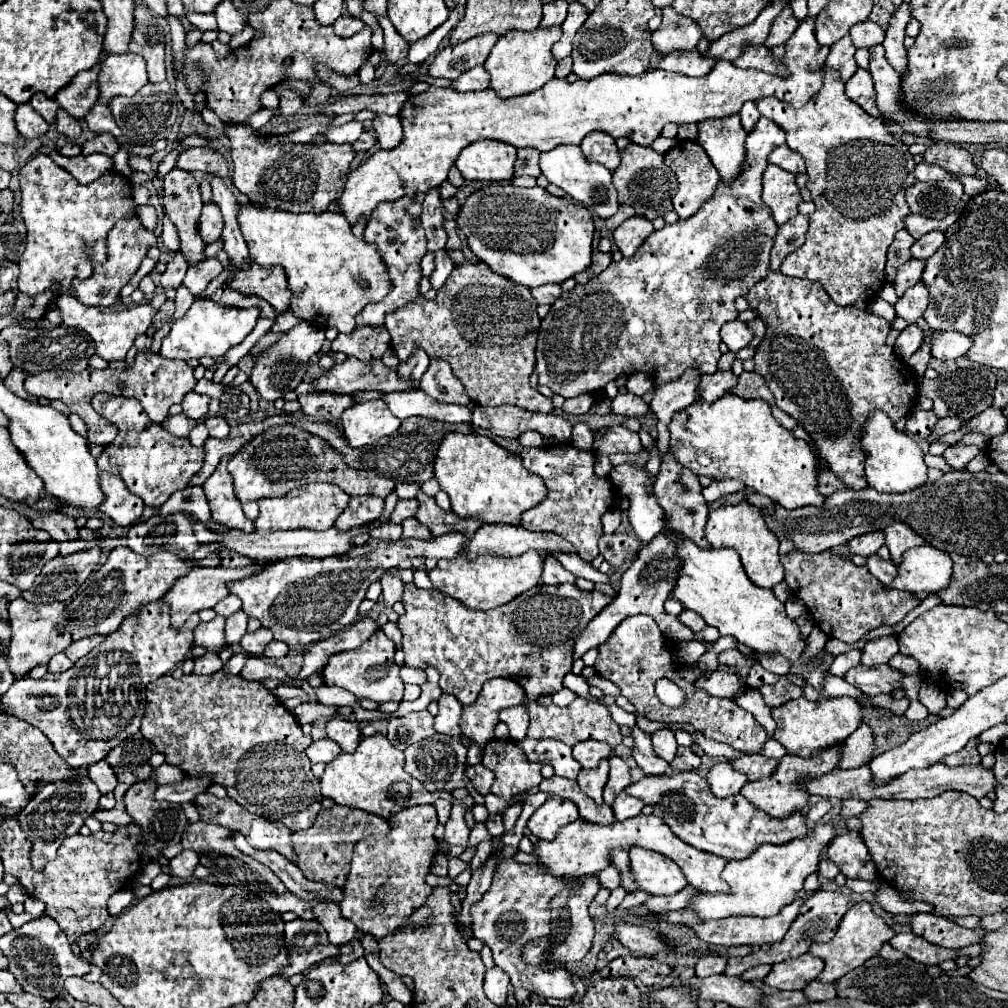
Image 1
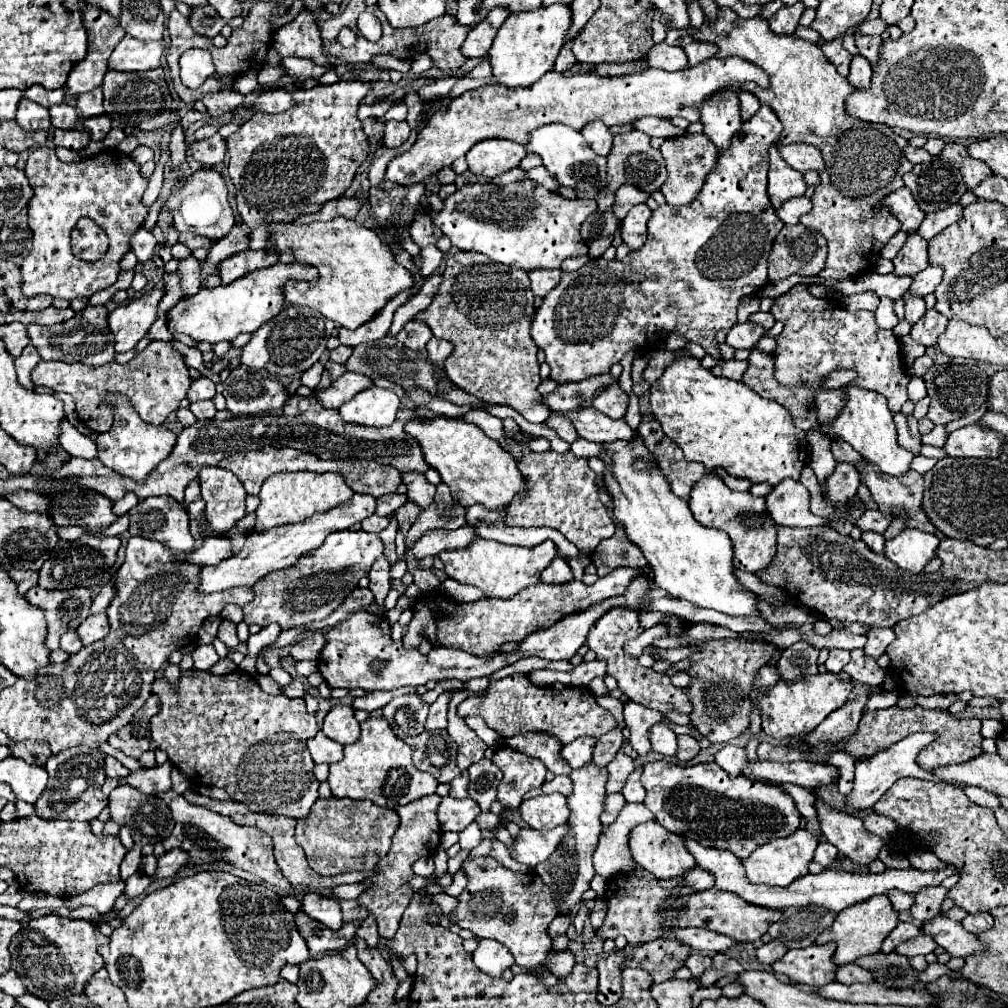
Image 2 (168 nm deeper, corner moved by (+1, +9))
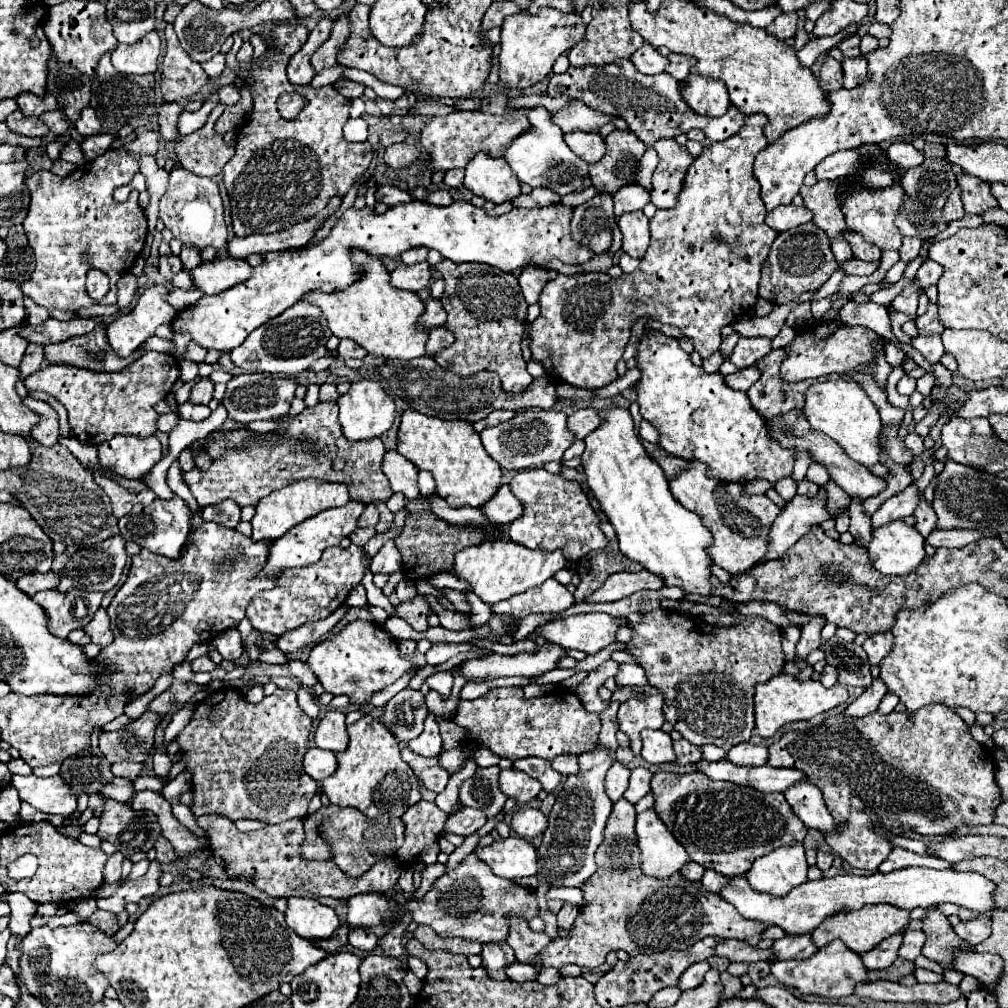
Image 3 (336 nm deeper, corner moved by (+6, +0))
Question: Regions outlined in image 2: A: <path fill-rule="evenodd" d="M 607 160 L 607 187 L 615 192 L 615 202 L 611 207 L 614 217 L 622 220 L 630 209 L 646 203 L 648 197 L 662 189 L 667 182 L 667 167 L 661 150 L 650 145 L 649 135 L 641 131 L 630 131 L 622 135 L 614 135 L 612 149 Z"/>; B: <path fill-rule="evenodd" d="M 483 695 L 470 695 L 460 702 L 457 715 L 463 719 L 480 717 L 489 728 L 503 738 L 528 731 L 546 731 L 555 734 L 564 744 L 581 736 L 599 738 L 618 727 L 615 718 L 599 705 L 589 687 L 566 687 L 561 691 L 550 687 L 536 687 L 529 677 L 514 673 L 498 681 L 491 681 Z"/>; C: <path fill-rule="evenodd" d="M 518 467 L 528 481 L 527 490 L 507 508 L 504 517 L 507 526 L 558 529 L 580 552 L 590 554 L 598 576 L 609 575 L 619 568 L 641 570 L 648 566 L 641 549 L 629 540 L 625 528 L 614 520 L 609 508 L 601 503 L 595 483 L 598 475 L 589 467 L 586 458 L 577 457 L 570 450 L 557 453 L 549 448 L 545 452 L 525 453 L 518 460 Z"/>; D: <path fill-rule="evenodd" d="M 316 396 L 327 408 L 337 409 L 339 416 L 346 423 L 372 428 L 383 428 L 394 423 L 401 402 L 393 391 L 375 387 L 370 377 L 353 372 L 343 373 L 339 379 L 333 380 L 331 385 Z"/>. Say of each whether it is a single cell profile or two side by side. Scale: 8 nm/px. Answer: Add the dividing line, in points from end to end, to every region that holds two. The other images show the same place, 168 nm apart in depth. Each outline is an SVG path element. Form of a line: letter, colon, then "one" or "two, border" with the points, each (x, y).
A: two, border (616, 191), (623, 184), (627, 183), (640, 188), (649, 196)
B: one
C: two, border (617, 523), (614, 533), (604, 538), (594, 548), (592, 554)
D: two, border (373, 386), (364, 388), (354, 394), (338, 410)

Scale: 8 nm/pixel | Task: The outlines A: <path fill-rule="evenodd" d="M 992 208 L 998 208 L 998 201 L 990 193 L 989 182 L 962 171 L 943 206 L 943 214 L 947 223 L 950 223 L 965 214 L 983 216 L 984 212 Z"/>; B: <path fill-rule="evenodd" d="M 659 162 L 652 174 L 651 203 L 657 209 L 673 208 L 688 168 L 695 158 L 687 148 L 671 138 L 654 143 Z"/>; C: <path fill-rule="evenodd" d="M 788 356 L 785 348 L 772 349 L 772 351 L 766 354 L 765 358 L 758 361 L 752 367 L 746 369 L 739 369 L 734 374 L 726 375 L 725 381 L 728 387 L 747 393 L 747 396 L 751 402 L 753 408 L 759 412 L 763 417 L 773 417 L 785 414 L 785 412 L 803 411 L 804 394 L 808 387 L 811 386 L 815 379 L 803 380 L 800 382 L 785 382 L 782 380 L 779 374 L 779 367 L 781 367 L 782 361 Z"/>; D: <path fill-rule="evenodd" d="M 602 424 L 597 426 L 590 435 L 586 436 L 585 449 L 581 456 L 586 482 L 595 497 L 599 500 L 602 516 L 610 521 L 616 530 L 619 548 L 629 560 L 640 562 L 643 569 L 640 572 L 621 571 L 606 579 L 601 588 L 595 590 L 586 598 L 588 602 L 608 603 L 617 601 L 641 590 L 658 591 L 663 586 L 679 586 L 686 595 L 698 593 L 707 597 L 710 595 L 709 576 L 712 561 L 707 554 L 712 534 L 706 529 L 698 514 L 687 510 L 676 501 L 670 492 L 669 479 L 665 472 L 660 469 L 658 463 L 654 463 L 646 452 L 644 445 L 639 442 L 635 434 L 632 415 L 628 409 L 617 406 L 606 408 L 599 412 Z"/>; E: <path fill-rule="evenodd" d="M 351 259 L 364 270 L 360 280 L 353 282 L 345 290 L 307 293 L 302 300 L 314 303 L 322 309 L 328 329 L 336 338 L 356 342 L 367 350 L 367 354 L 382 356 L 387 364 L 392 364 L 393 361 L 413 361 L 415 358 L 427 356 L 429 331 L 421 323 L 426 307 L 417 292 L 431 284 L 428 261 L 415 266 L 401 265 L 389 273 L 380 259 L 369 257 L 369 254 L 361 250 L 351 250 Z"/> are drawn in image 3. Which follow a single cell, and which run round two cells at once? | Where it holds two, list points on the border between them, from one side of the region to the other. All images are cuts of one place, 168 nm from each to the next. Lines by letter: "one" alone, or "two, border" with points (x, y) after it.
A: two, border (957, 185), (960, 186), (960, 197), (966, 213)
B: one
C: two, border (754, 365), (759, 370), (760, 376), (747, 392)
D: two, border (643, 568), (645, 567), (649, 571), (656, 573), (665, 584)
E: two, border (390, 273), (389, 283), (392, 286), (397, 289), (408, 289), (416, 293)

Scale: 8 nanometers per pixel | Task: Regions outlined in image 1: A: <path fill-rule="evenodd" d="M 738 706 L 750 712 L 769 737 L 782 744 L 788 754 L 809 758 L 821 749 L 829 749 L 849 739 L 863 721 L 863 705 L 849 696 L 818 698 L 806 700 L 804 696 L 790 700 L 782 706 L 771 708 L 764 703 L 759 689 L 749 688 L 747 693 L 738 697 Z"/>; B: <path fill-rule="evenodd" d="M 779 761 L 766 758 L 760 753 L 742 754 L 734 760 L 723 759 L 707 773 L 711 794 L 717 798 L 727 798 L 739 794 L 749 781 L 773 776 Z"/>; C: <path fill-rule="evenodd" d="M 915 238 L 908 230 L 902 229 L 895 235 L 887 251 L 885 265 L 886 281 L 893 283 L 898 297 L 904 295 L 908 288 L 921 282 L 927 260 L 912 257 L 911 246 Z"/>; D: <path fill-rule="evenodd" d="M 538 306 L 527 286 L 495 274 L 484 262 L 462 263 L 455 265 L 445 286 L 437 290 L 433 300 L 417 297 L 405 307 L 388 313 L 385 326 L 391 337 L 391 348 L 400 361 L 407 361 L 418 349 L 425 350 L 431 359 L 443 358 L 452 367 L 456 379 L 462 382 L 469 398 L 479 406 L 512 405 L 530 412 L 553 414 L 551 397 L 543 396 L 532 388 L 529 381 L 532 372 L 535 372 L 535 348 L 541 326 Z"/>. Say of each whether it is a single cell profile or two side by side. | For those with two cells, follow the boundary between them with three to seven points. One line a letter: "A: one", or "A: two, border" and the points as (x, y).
A: two, border (771, 709), (770, 714), (774, 723), (771, 737)
B: two, border (731, 761), (732, 765), (748, 781)
C: two, border (913, 257), (896, 270), (893, 283)
D: one

